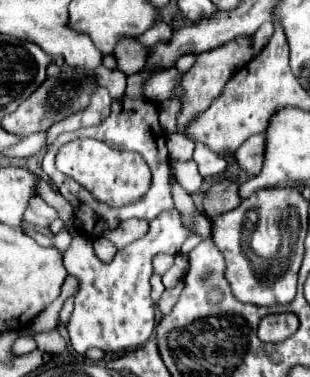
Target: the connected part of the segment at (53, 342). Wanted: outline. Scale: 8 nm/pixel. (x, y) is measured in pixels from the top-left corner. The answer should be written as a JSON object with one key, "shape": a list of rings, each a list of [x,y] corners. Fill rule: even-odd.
{"shape":[[[57,328],[51,330],[51,332],[35,334],[35,340],[37,340],[37,344],[41,344],[41,350],[45,350],[45,352],[49,352],[49,354],[61,354],[61,352],[65,352],[65,348],[67,348],[67,344],[65,344],[65,340],[61,338],[61,334],[57,332]]]}

